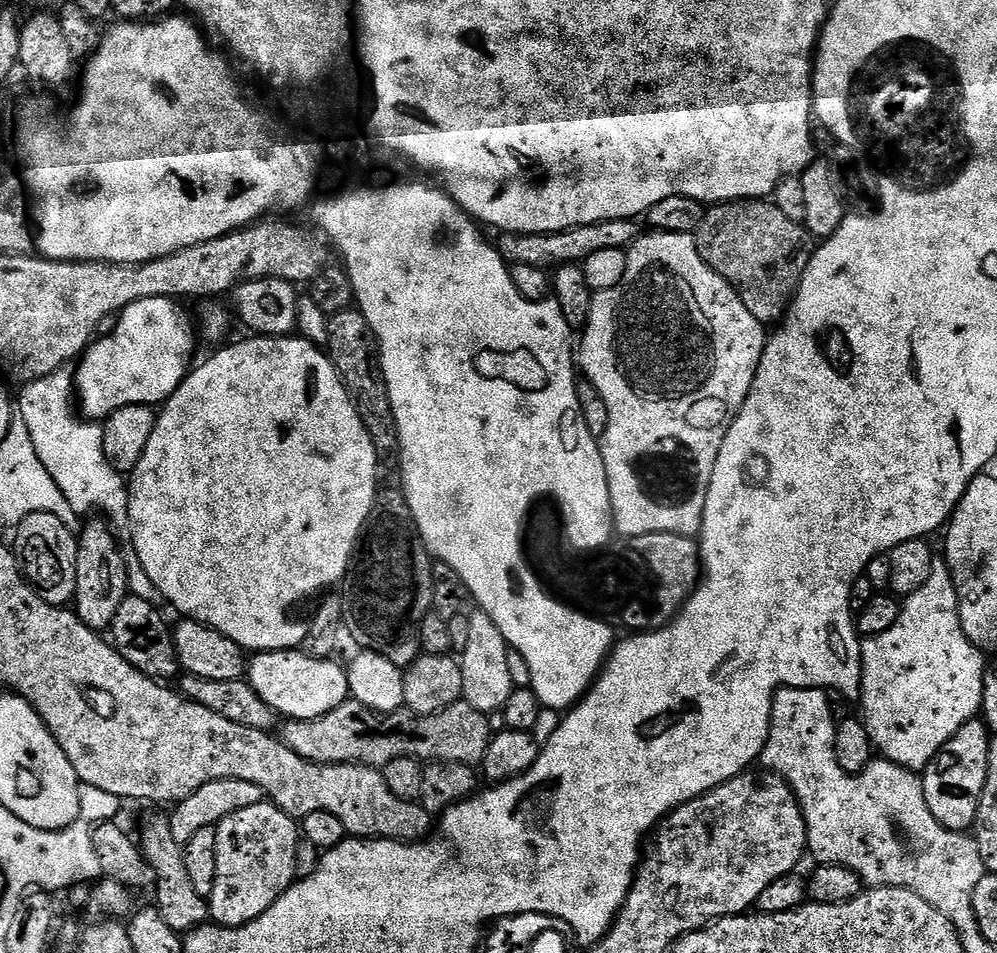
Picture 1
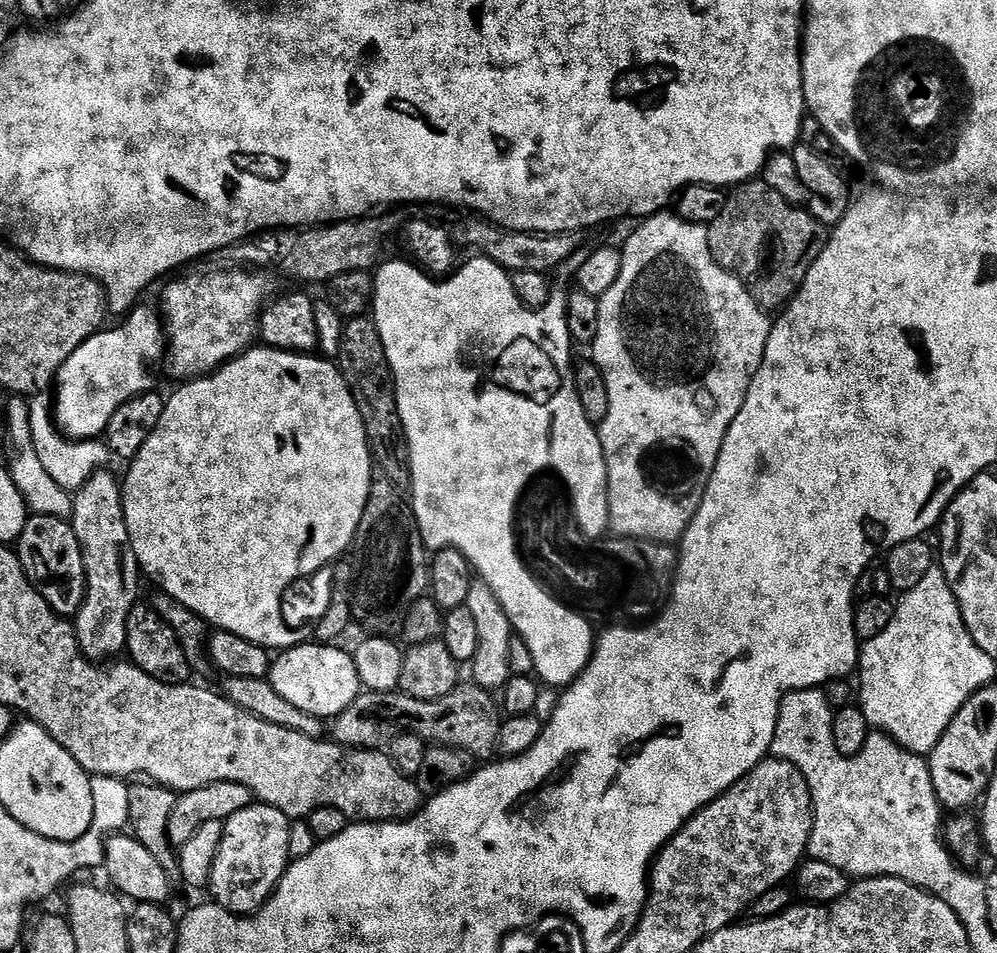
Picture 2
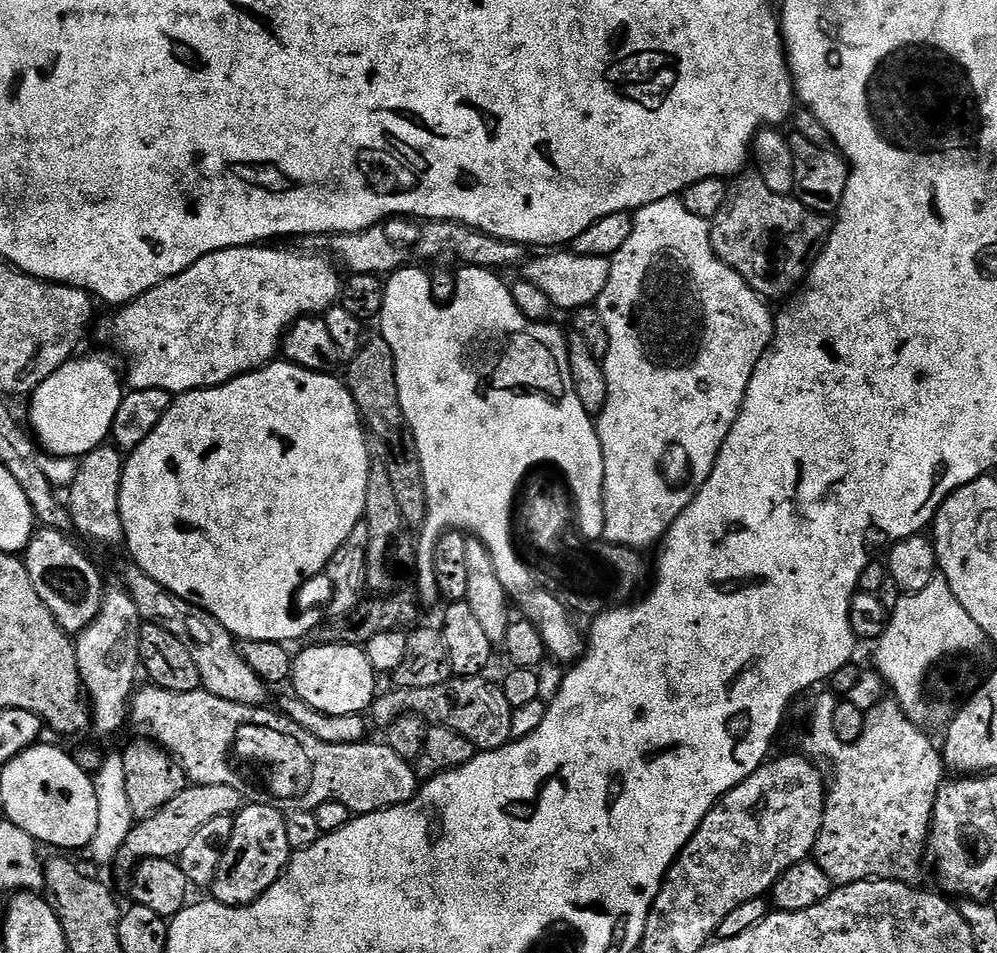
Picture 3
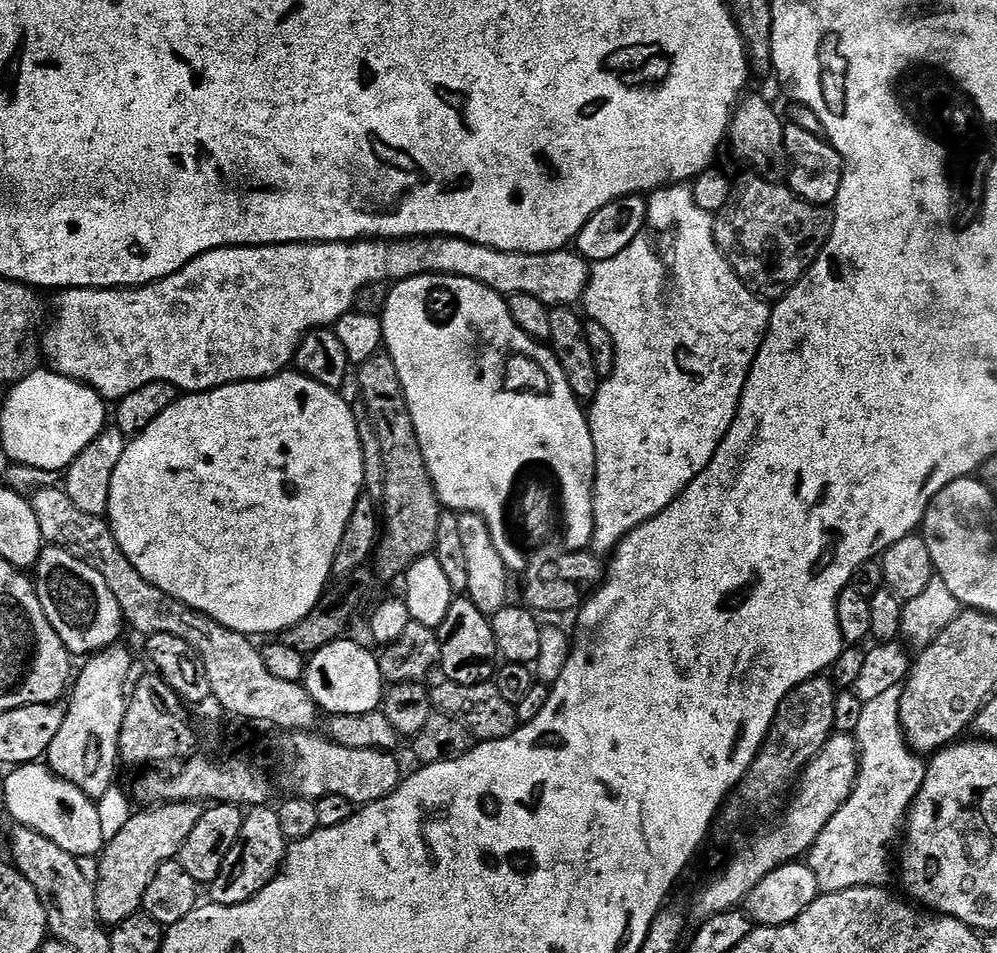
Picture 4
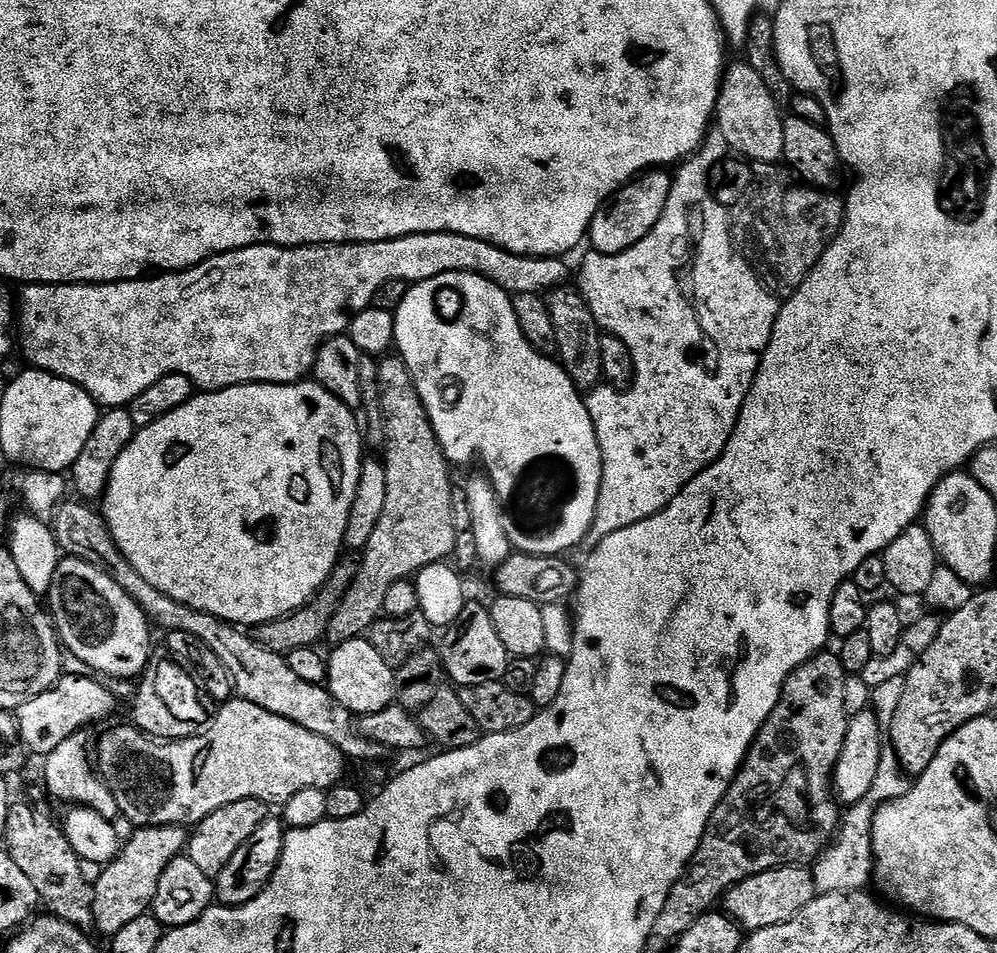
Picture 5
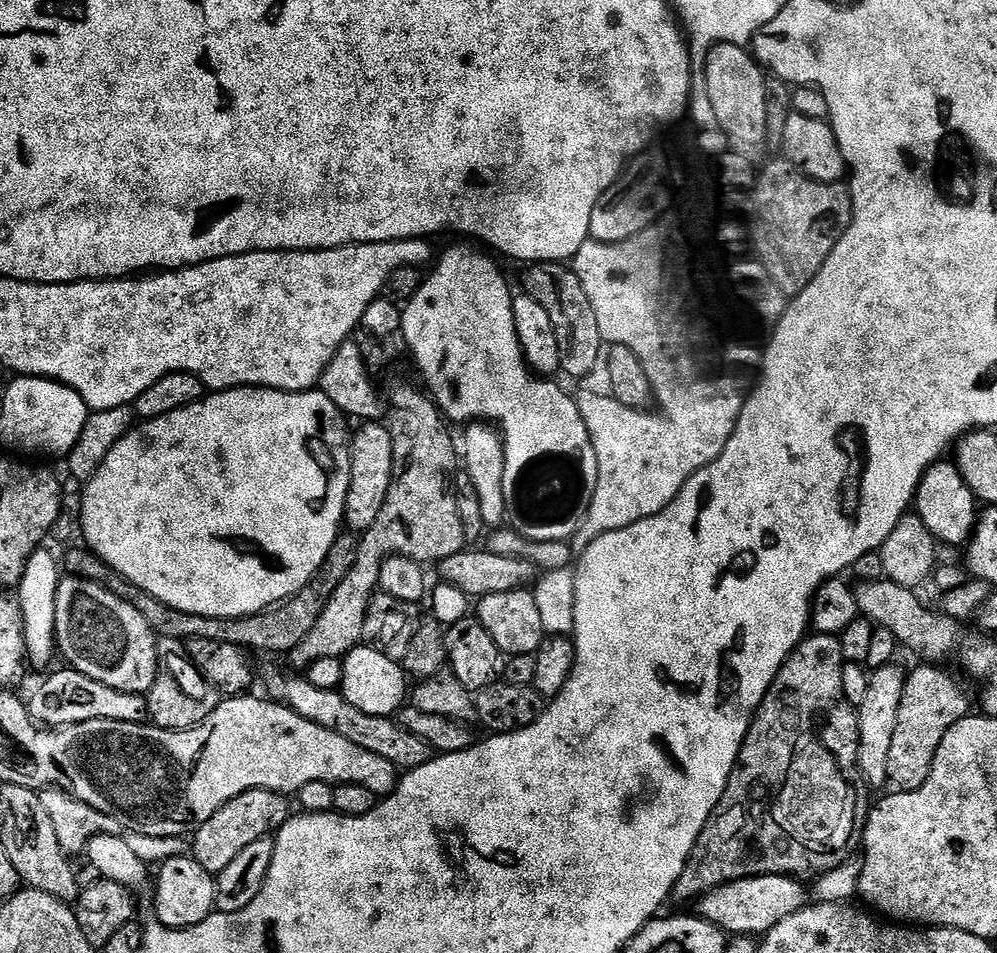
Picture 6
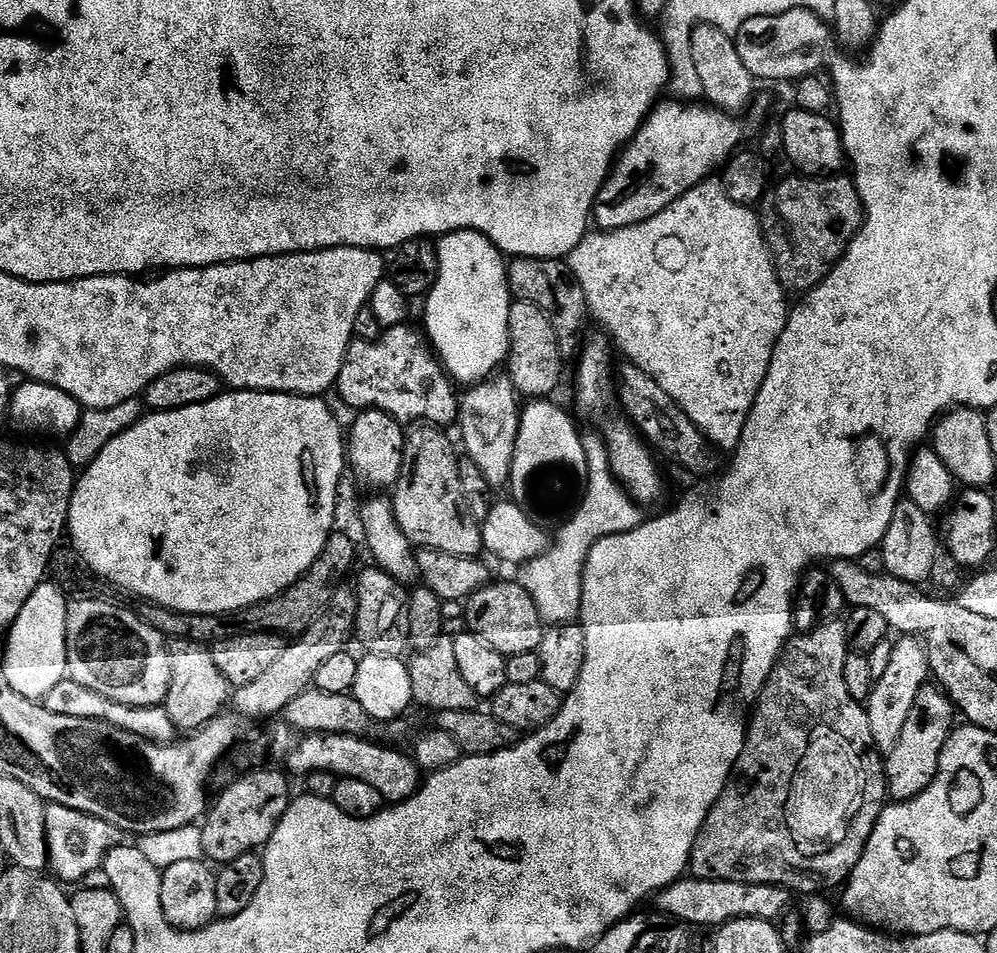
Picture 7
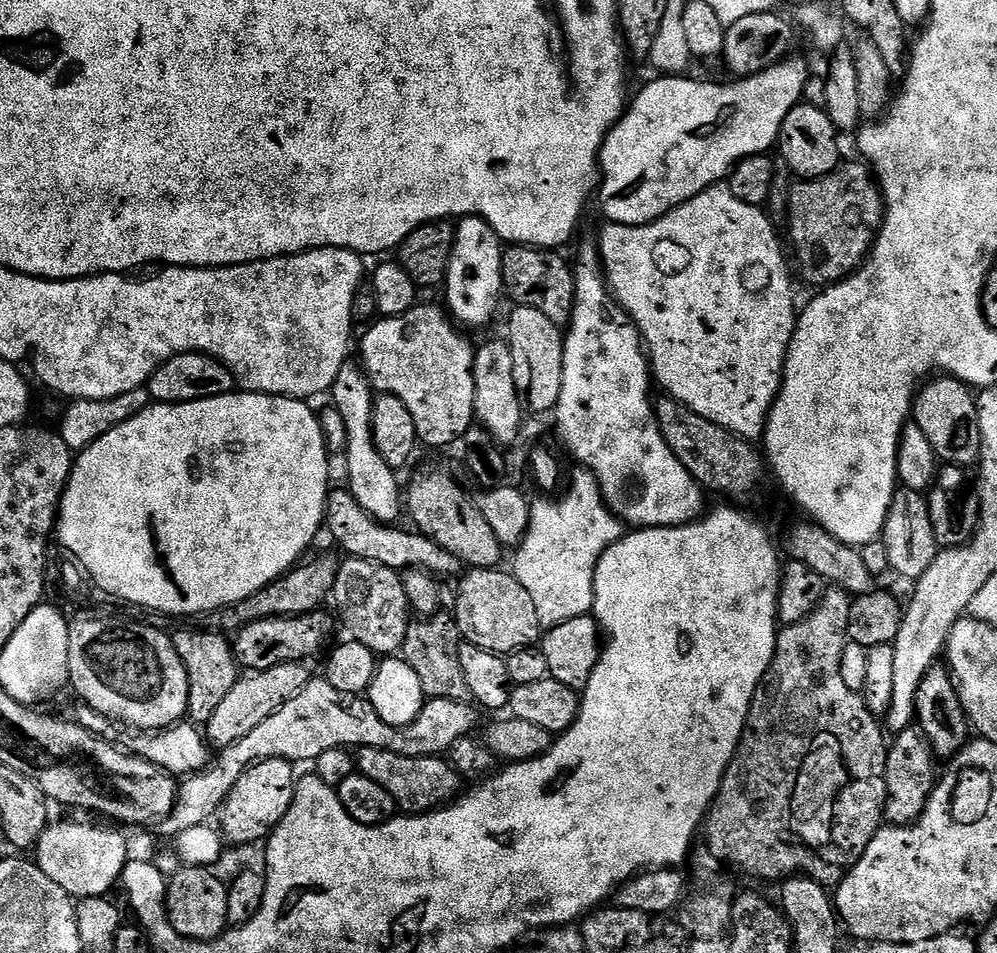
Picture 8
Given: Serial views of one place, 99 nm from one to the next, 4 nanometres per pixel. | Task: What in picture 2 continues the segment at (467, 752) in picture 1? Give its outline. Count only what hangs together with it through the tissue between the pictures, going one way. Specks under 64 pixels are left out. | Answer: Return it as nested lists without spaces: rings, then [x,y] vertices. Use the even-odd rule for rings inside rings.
[[[475,682],[461,683],[450,694],[446,694],[446,698],[437,700],[410,698],[405,692],[399,690],[394,692],[365,691],[345,712],[338,714],[331,721],[330,736],[332,732],[331,739],[344,748],[369,750],[383,749],[399,736],[417,736],[429,745],[466,750],[470,755],[475,756],[477,761],[488,762],[497,755],[496,747],[502,723],[502,712],[498,707],[497,697],[495,700],[492,696],[495,695],[489,689],[479,688]]]

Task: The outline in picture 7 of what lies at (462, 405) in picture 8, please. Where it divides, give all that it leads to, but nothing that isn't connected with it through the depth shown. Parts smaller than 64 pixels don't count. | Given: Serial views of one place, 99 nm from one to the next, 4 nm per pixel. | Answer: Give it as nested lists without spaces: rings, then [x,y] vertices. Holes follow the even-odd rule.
[[[399,324],[393,328],[385,328],[381,336],[374,341],[353,339],[352,345],[346,350],[342,370],[336,379],[335,391],[340,392],[341,398],[352,407],[352,410],[377,408],[401,422],[416,420],[412,422],[423,422],[428,426],[455,425],[460,415],[457,385],[441,364],[439,356],[432,351],[425,333],[419,327],[412,327],[408,324]]]

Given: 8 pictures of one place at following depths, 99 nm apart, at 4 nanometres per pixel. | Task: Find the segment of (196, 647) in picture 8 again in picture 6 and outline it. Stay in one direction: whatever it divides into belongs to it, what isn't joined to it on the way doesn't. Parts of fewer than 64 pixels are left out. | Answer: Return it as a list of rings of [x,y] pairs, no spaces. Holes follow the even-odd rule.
[[[172,652],[161,659],[154,686],[146,693],[147,719],[155,727],[181,732],[197,728],[212,713],[222,697],[216,687],[188,661],[187,655]]]

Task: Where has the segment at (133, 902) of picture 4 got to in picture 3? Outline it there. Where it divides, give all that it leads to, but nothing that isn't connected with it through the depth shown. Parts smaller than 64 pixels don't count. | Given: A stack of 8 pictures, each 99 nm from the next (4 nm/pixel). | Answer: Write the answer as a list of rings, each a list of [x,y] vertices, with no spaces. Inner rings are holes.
[[[192,784],[184,788],[178,798],[170,798],[170,802],[162,810],[158,810],[158,814],[133,823],[130,834],[126,834],[126,842],[122,842],[118,864],[132,870],[143,860],[179,858],[182,850],[186,850],[186,845],[194,839],[194,834],[198,834],[198,830],[202,830],[202,826],[206,826],[210,818],[235,817],[241,807],[241,794],[234,790],[234,786]]]

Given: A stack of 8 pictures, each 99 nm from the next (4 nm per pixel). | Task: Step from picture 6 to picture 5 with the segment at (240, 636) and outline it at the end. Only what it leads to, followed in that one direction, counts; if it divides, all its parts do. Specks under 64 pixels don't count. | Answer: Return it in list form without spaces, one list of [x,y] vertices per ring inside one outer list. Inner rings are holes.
[[[341,558],[337,560],[331,574],[326,578],[326,582],[316,591],[315,596],[307,604],[304,604],[298,610],[294,610],[288,616],[271,620],[265,624],[255,625],[250,632],[252,639],[266,650],[281,654],[319,645],[319,640],[323,641],[327,637],[330,618],[334,618],[342,598],[346,598],[346,594],[351,590],[359,569],[359,559],[347,560],[347,558]]]

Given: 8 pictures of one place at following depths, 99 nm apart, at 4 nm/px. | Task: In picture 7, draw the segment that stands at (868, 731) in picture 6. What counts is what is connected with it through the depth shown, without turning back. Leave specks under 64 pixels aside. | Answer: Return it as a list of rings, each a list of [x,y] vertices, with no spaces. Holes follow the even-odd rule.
[[[914,636],[897,639],[890,650],[890,663],[886,665],[886,674],[875,677],[872,692],[866,701],[870,734],[874,734],[876,749],[881,754],[887,754],[894,750],[894,746],[898,746],[898,737],[902,735],[902,729],[906,726],[906,717],[929,680],[928,655],[923,643]]]

